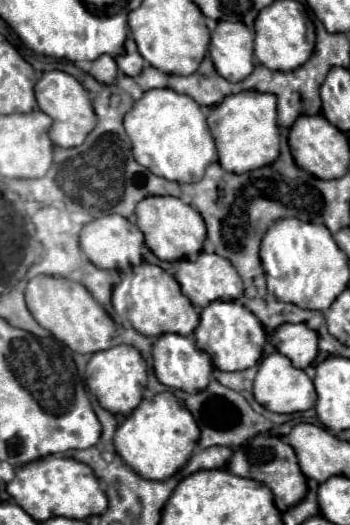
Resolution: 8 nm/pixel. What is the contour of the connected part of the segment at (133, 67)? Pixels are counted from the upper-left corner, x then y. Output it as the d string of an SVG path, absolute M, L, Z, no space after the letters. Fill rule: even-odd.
M132 38L126 40L126 52L116 56L116 64L126 76L138 76L140 74L140 70L144 66L144 58L136 50L136 42Z

